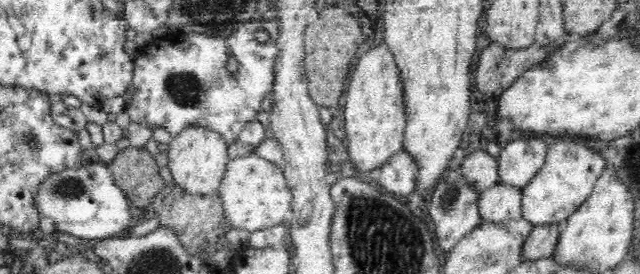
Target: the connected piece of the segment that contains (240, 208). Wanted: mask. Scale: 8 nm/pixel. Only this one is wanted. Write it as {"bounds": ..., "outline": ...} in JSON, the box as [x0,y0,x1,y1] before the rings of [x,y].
{"bounds":[218,151,293,232],"outline":[[[255,151],[229,161],[227,173],[218,192],[223,198],[225,215],[231,226],[249,232],[281,224],[285,219],[285,213],[291,211],[291,201],[293,201],[293,192],[287,186],[284,168],[281,168],[277,162],[261,157]]]}

